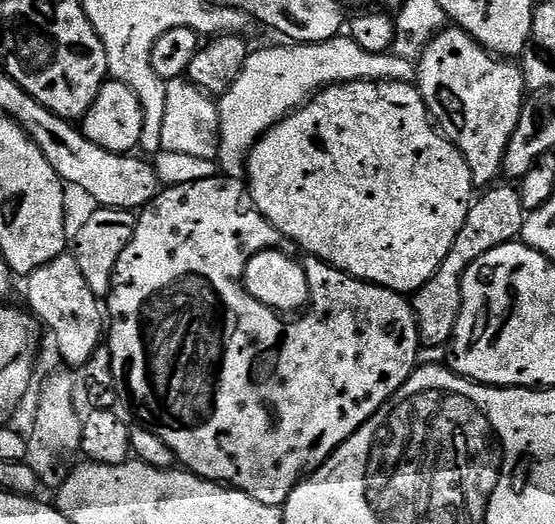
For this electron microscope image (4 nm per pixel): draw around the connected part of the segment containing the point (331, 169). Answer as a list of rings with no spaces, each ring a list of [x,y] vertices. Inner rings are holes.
[[[357,80],[347,84],[332,84],[317,92],[302,107],[283,117],[256,140],[248,154],[244,176],[248,181],[249,203],[257,208],[265,220],[272,222],[272,226],[276,226],[276,230],[280,230],[280,234],[291,245],[303,248],[307,257],[322,260],[328,266],[355,276],[358,280],[367,280],[370,284],[379,284],[403,294],[417,292],[430,281],[436,270],[440,270],[444,258],[448,258],[448,250],[452,250],[452,242],[456,242],[456,234],[460,234],[460,226],[464,226],[464,218],[468,218],[468,210],[476,196],[476,185],[468,170],[468,162],[464,162],[460,150],[436,127],[421,92],[413,83],[391,80]]]

